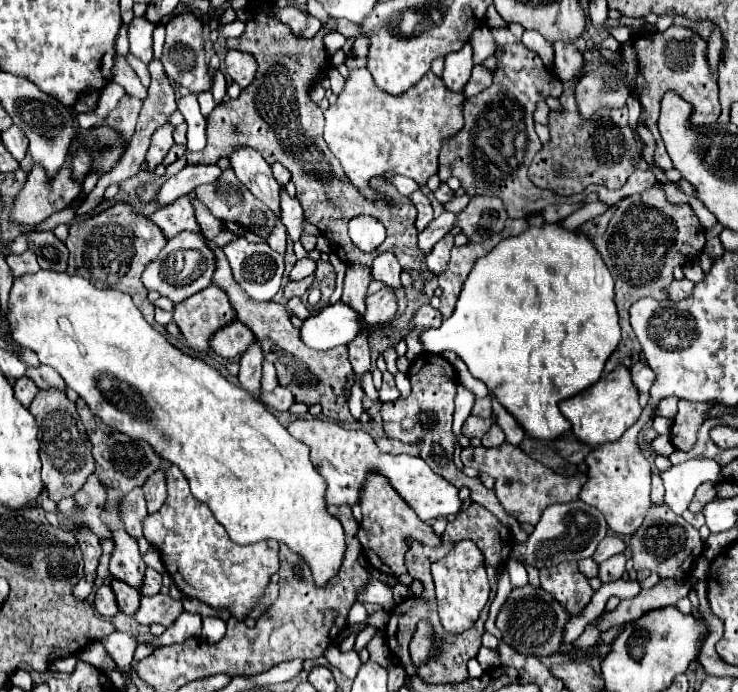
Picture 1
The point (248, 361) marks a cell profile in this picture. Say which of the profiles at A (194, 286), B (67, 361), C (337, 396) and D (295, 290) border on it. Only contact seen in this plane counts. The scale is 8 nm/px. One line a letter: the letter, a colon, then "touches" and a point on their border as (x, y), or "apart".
A: apart
B: touches (248, 391)
C: touches (260, 348)
D: apart

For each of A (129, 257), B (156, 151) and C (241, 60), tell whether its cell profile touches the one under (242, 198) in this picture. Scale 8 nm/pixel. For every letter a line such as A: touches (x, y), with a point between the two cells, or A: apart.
A: apart
B: apart
C: apart

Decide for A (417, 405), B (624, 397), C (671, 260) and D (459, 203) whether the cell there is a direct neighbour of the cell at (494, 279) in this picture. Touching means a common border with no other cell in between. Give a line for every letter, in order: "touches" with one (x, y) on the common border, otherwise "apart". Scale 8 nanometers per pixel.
A: touches (431, 355)
B: touches (573, 396)
C: touches (613, 293)
D: apart

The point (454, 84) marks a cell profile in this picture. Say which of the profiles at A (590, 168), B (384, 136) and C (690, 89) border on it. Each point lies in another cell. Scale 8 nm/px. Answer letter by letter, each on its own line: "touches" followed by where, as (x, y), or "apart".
A: apart
B: touches (448, 88)
C: apart

